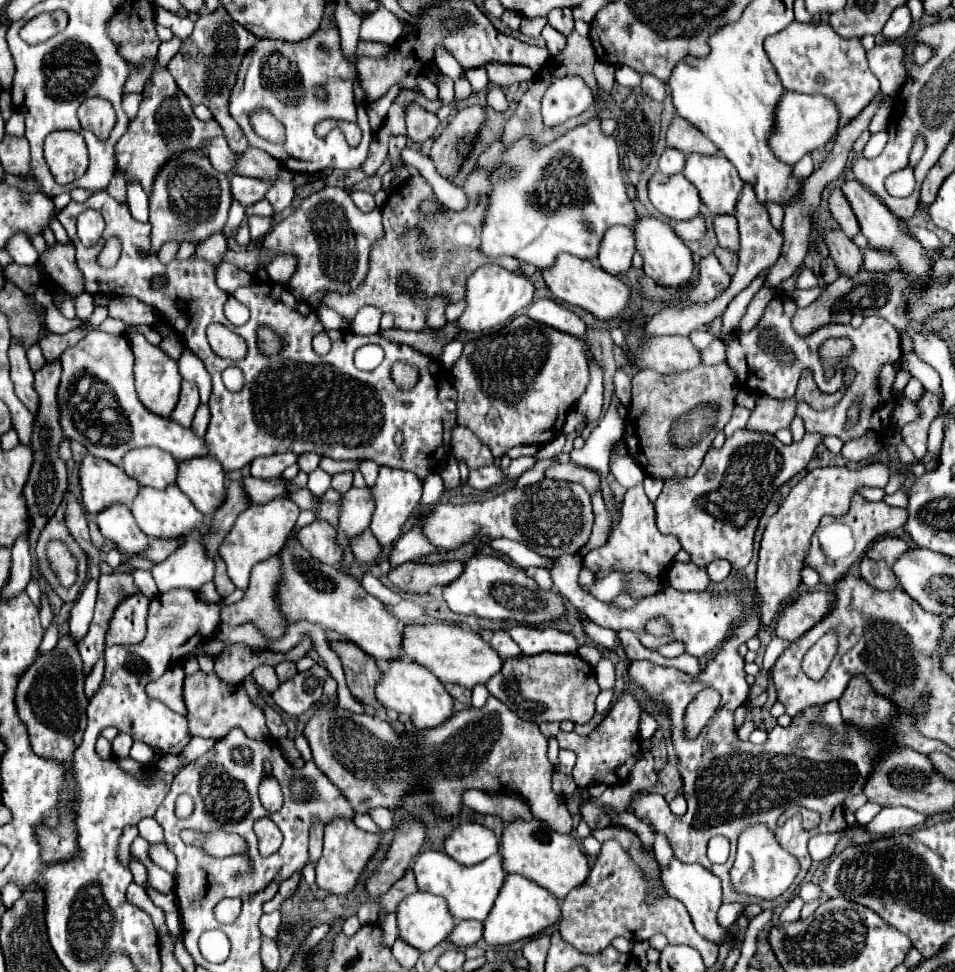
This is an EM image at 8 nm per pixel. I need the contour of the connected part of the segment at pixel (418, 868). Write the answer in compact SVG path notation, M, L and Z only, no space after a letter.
M424 851L416 857L412 871L416 875L418 891L426 891L426 893L444 897L448 903L450 915L458 921L460 919L484 921L502 887L502 881L506 877L506 873L502 871L502 857L498 853L478 865L464 867L464 865L452 861L444 851Z

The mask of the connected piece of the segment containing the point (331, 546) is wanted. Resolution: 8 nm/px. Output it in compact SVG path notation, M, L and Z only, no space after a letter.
M314 521L300 529L298 533L300 543L304 549L310 551L310 555L326 565L338 565L342 563L344 551L336 547L336 531L330 523L326 521Z

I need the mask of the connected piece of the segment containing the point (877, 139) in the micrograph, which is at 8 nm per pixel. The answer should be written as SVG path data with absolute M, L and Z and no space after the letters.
M880 131L880 133L874 133L872 137L870 137L870 141L868 141L868 145L864 147L864 157L866 159L870 159L870 157L876 157L878 153L882 153L882 149L884 149L884 145L886 145L886 139L888 139L888 133L886 131Z

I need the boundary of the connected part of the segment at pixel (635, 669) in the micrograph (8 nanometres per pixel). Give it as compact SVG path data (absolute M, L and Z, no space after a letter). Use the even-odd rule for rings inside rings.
M758 609L750 611L750 615L732 631L732 635L728 637L728 641L722 645L722 649L718 651L718 655L708 661L708 667L698 675L698 677L690 677L690 675L682 675L680 671L672 669L672 667L660 667L660 665L654 665L654 663L648 663L648 661L634 661L630 665L630 677L632 681L636 681L638 685L642 685L650 699L658 699L662 703L668 705L668 711L670 711L670 719L672 719L672 739L674 739L674 747L676 747L676 753L678 753L678 769L682 773L682 779L684 779L684 797L688 801L688 811L686 815L682 817L676 817L668 803L664 801L662 795L656 795L656 793L636 793L630 801L630 809L634 811L636 817L640 819L646 819L656 831L662 831L668 835L668 841L674 849L674 857L678 857L680 861L686 861L686 863L700 863L702 867L706 867L708 871L712 871L720 881L722 881L722 901L724 903L742 903L742 905L752 905L752 903L758 903L762 909L776 909L778 905L788 903L795 895L797 888L803 882L811 864L812 859L808 852L808 841L782 841L782 833L778 833L776 827L776 821L780 817L780 813L784 813L788 807L792 805L802 805L806 809L814 809L822 815L822 821L820 825L814 829L814 831L808 831L812 835L816 833L838 833L838 831L846 831L848 829L848 823L844 821L842 817L842 807L844 807L844 799L846 797L852 797L852 795L858 795L864 791L864 779L868 779L868 771L872 771L872 767L876 765L876 751L880 751L884 755L884 749L882 749L882 743L876 743L876 739L864 739L864 735L860 735L860 731L852 731L852 727L844 727L844 719L840 715L836 715L836 701L824 705L824 707L810 707L808 711L802 711L800 715L796 715L796 719L788 725L788 727L774 727L774 731L770 733L772 735L772 751L764 751L764 747L758 747L754 743L744 743L736 737L736 731L734 731L734 709L739 707L748 698L748 691L750 691L750 685L746 683L744 679L744 659L740 657L738 653L738 647L742 643L746 643L750 637L756 635L758 631L758 623L760 623L760 613ZM702 689L716 689L720 691L722 695L722 701L720 701L720 707L716 709L716 713L712 715L710 723L700 731L698 737L690 739L686 737L684 733L684 715L686 715L686 707L690 705L690 701L702 691ZM754 823L766 823L776 835L778 835L778 841L780 845L790 851L794 857L798 857L800 861L800 871L795 877L792 885L774 901L762 901L754 896L744 896L742 894L732 891L732 885L730 885L730 877L728 877L728 869L732 867L734 863L734 851L736 851L736 839L740 835L742 829L746 829L748 825L754 825ZM714 835L724 835L730 839L730 859L724 863L724 865L714 865L708 861L706 857L706 845L708 841L714 837Z

